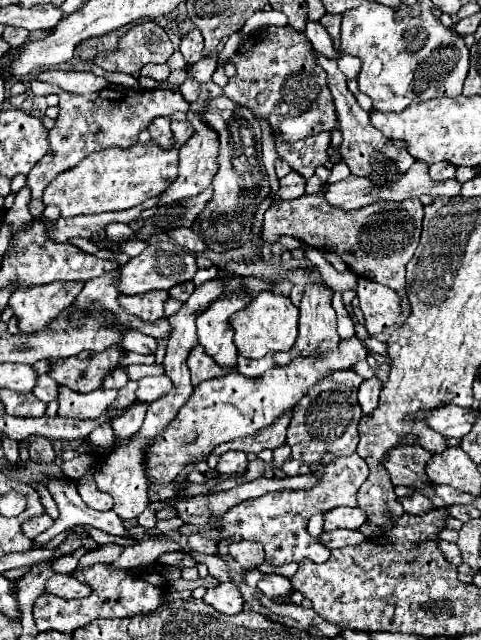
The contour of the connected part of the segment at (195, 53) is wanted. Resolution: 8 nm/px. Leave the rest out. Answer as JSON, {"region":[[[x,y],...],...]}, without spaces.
{"region":[[[193,27],[183,37],[179,51],[183,53],[183,57],[185,57],[187,63],[197,63],[197,61],[203,59],[203,53],[201,53],[203,51],[203,35],[201,35],[201,31],[197,31],[197,27]]]}

